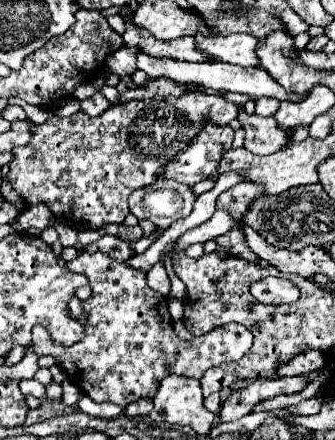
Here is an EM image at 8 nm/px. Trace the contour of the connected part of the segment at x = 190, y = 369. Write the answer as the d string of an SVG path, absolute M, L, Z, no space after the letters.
M103 236L97 242L80 249L77 257L66 263L66 268L88 277L89 286L93 290L91 298L83 302L83 310L87 316L85 338L73 346L57 346L51 340L45 340L45 328L43 326L35 326L33 328L33 342L31 342L35 354L53 356L57 360L57 364L67 372L67 376L95 402L113 402L121 408L125 408L127 404L137 402L141 398L151 400L157 392L159 382L169 372L199 380L205 374L205 370L209 370L213 366L221 366L223 362L241 360L253 344L253 334L241 324L225 324L221 328L215 328L213 332L207 332L205 336L193 338L191 342L181 340L173 332L173 322L171 322L171 316L167 312L167 298L147 286L145 272L125 266L125 262L133 255L135 252L129 243L119 240L115 236Z

